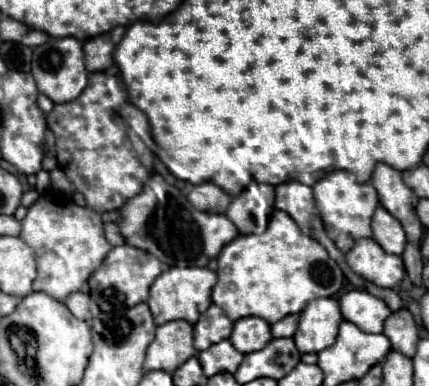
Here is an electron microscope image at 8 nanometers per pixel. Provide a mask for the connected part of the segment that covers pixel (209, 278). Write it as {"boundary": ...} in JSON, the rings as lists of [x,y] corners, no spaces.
{"boundary":[[[170,267],[166,269],[162,275],[156,277],[154,285],[150,287],[150,299],[148,299],[148,307],[152,311],[154,323],[156,325],[164,325],[168,321],[176,321],[176,319],[184,319],[190,321],[190,325],[194,325],[198,321],[198,317],[210,307],[212,299],[212,287],[216,285],[216,273],[210,271],[208,267]]]}

